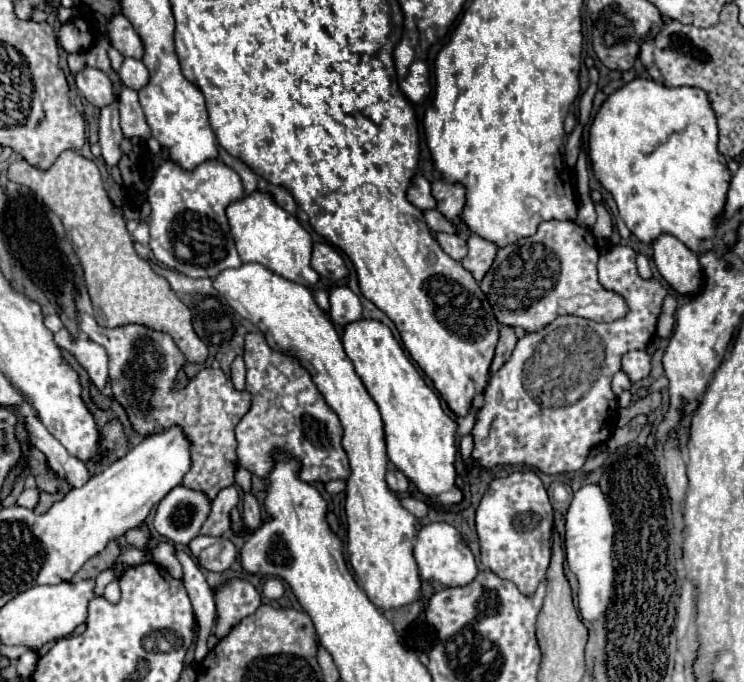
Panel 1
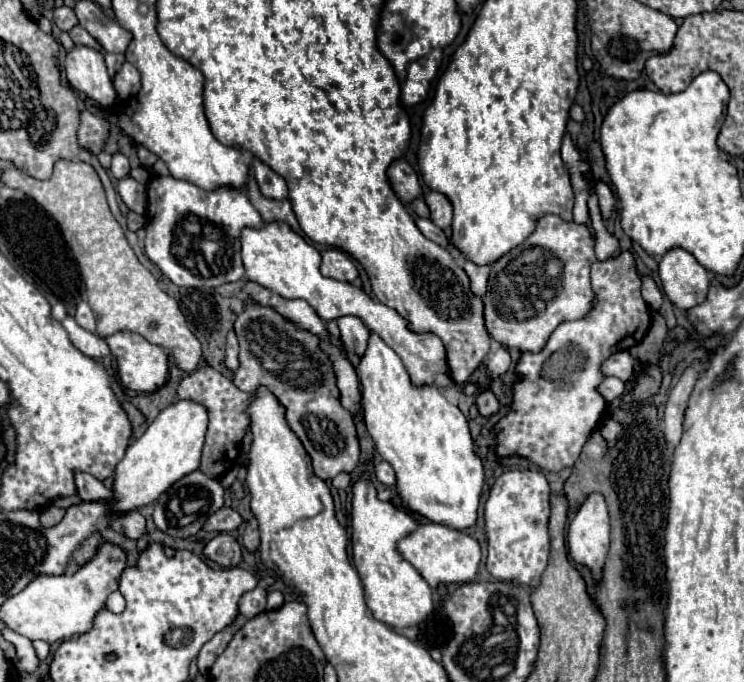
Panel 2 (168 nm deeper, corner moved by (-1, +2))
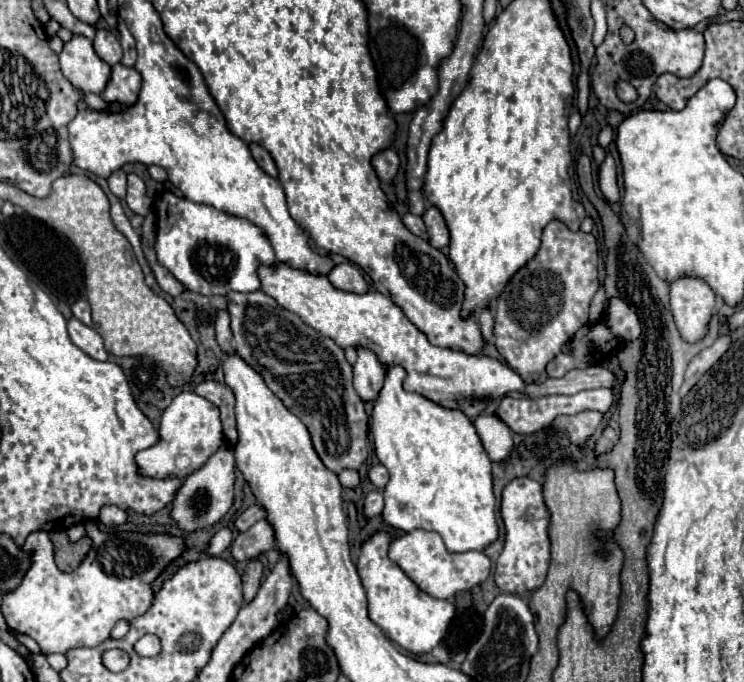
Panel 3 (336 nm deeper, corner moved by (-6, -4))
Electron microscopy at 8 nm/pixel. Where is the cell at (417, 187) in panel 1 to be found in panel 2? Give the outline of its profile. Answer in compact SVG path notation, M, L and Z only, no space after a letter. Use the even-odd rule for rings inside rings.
M399 158L397 162L393 162L389 166L387 176L389 176L391 186L393 186L393 190L395 190L395 194L399 196L401 202L409 204L415 198L421 198L423 196L421 184L419 184L419 178L417 178L417 172L403 158Z

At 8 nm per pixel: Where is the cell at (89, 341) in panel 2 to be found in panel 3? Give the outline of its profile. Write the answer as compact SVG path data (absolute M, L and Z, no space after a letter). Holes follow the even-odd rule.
M70 318L68 320L68 332L70 332L72 342L80 350L84 350L88 356L92 356L94 360L108 360L108 352L104 350L102 336L92 326L86 326L80 320Z

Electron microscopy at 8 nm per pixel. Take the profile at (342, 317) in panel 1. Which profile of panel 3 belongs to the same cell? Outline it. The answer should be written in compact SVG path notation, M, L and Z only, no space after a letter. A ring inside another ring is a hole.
M358 348L358 360L354 364L354 388L358 396L364 402L374 402L382 390L384 384L384 368L380 368L380 362L372 352L364 352L364 348Z

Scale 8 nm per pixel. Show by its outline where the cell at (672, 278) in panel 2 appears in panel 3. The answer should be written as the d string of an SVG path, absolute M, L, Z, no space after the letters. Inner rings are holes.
M680 278L670 286L670 310L684 342L700 342L714 312L714 292L698 278Z

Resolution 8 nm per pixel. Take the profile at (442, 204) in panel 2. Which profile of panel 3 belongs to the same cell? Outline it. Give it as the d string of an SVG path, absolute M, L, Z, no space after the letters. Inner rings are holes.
M428 208L426 214L422 216L424 218L424 224L426 224L426 232L428 232L428 242L434 246L434 248L444 248L448 246L448 240L450 240L450 234L448 234L448 228L446 228L446 222L440 214L438 208Z

